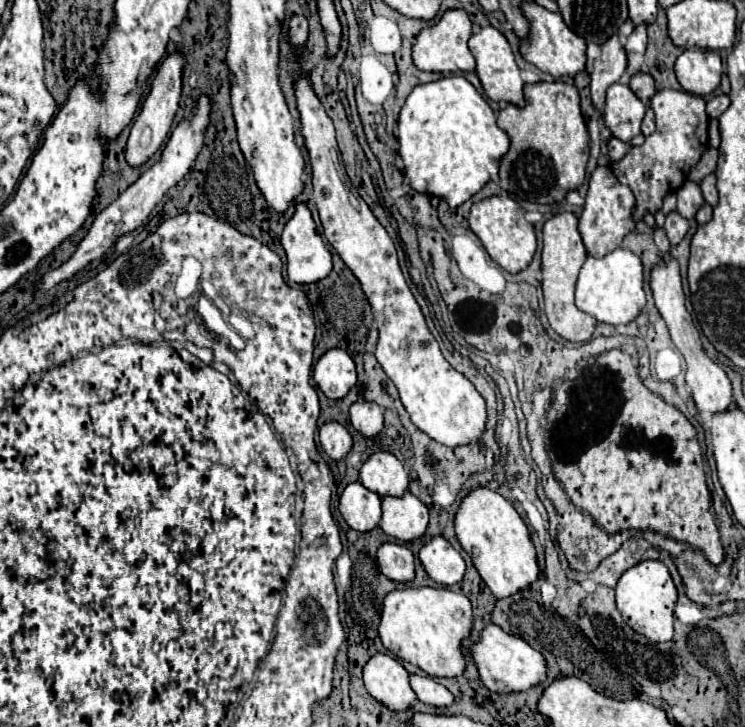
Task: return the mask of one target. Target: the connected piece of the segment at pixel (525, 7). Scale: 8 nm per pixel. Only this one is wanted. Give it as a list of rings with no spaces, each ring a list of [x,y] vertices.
[[[521,2],[521,12],[529,20],[529,36],[519,44],[519,52],[525,60],[533,62],[539,70],[551,74],[553,78],[563,78],[567,74],[573,76],[585,70],[585,40],[565,26],[559,12],[549,12],[535,2]]]

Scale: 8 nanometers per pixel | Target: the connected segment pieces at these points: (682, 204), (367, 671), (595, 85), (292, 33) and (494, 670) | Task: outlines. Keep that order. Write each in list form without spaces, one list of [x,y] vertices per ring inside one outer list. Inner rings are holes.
[[[685,180],[685,184],[681,184],[681,188],[677,188],[677,212],[691,220],[697,214],[697,208],[703,204],[703,194],[697,182]]]
[[[373,654],[363,666],[367,692],[391,710],[409,708],[417,696],[409,686],[409,672],[389,654]]]
[[[613,36],[601,46],[601,56],[595,60],[591,72],[591,96],[593,96],[593,104],[599,110],[603,110],[607,88],[623,76],[625,68],[627,68],[625,48],[619,44],[619,38]]]
[[[293,16],[289,24],[289,38],[293,46],[303,46],[307,42],[307,20],[301,16]]]
[[[487,624],[481,630],[481,638],[475,644],[471,644],[469,652],[483,686],[491,692],[497,692],[497,694],[521,692],[545,680],[545,670],[547,670],[545,658],[537,650],[533,650],[525,640],[503,632],[495,624]]]

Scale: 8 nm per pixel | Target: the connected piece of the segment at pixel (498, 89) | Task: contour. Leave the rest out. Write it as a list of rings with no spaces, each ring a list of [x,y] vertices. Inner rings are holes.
[[[483,26],[479,28],[475,34],[471,34],[469,38],[469,50],[473,52],[475,60],[477,60],[477,76],[481,80],[483,92],[487,98],[491,98],[493,102],[509,102],[515,106],[523,106],[523,78],[519,74],[519,68],[515,64],[515,56],[511,52],[511,46],[507,42],[507,38],[493,26]]]

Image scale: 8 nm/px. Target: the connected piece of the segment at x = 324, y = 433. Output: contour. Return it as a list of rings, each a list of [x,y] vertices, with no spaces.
[[[325,422],[319,428],[319,442],[321,448],[327,452],[327,456],[333,460],[345,458],[353,446],[351,434],[339,422]]]

